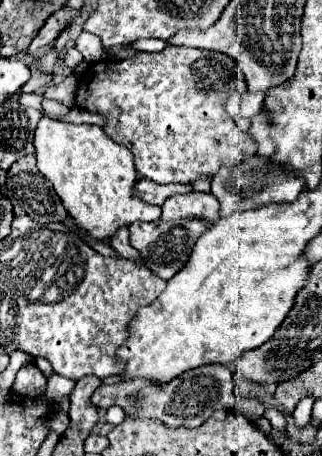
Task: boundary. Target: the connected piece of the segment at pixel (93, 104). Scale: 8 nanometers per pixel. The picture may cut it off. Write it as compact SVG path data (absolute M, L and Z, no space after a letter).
M167 46L157 54L137 54L131 60L105 60L91 64L79 76L77 106L81 110L97 112L105 116L103 130L107 136L123 146L127 146L135 156L137 172L157 184L193 184L197 178L213 178L221 166L235 166L241 158L255 152L255 144L249 134L241 132L234 120L225 112L225 102L233 92L247 90L245 78L239 64L231 56L197 50Z

